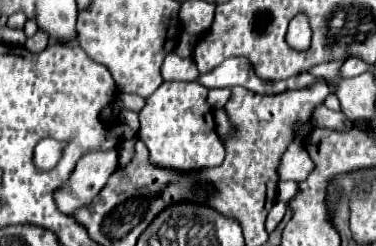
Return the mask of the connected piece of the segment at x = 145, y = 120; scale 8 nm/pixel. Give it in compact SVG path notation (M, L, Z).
M163 81L147 99L139 119L139 137L147 145L149 161L155 167L173 171L199 171L217 167L225 159L225 147L215 129L213 109L207 103L207 91L199 83Z

